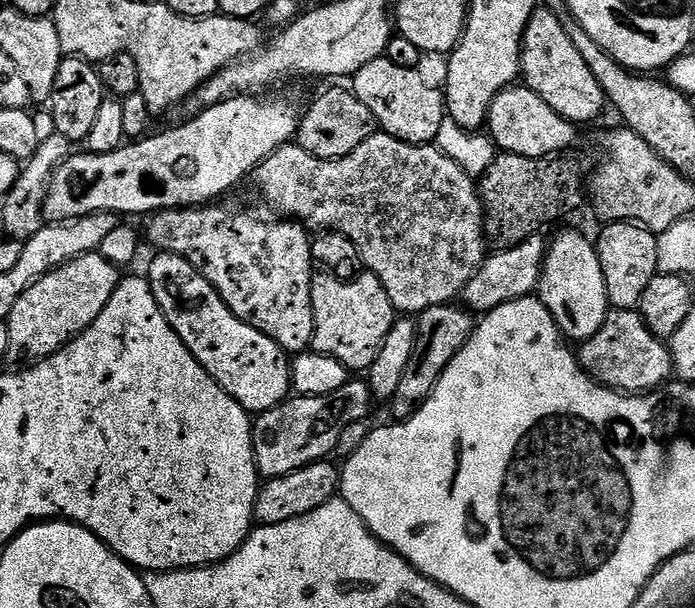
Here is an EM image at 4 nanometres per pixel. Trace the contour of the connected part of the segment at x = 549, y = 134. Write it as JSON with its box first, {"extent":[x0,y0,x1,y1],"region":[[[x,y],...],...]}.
{"extent":[486,86,578,158],"region":[[[513,86],[504,88],[494,98],[494,102],[488,111],[486,132],[487,135],[492,137],[492,143],[496,145],[500,152],[513,152],[526,158],[542,158],[543,156],[551,158],[569,151],[568,147],[576,140],[578,128],[577,125],[558,115],[553,108],[546,106],[546,102],[542,102],[542,98],[538,98],[538,94],[534,94],[531,88]]]}

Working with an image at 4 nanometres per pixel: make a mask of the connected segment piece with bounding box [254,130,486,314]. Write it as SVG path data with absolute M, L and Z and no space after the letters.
M378 130L373 136L366 138L366 142L362 142L362 146L358 146L358 150L352 151L351 154L346 154L346 158L323 160L322 158L314 158L314 154L306 154L306 150L302 150L299 144L293 142L291 144L283 144L281 148L274 150L274 154L270 154L270 158L266 158L257 166L254 179L256 179L257 190L264 195L265 202L274 211L280 212L276 214L301 223L305 229L311 230L316 234L337 232L346 238L350 238L350 242L354 242L354 246L358 246L358 254L362 258L365 269L373 272L378 278L378 282L382 282L392 307L396 309L397 313L419 314L430 306L442 306L443 304L453 303L463 293L466 282L470 282L470 278L474 278L476 271L485 262L484 204L480 201L480 189L477 181L473 177L467 176L462 170L462 166L458 166L458 162L450 162L450 158L446 158L446 154L442 154L439 148L435 146L407 144L405 140L399 140L386 131Z

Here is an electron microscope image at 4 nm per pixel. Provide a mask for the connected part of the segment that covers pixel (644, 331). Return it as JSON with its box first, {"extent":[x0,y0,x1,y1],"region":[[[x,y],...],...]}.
{"extent":[578,311,673,394],"region":[[[609,311],[598,334],[583,341],[578,348],[581,368],[598,384],[625,394],[647,394],[673,379],[672,354],[669,345],[646,326],[639,311]]]}

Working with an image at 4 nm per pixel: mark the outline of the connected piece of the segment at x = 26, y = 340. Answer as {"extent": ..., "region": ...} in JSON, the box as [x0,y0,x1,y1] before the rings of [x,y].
{"extent":[7,251,122,362],"region":[[[99,251],[87,252],[62,266],[52,269],[25,290],[14,302],[7,318],[10,330],[9,361],[35,362],[62,350],[89,328],[106,310],[106,302],[114,294],[122,279],[121,269],[112,264]]]}

